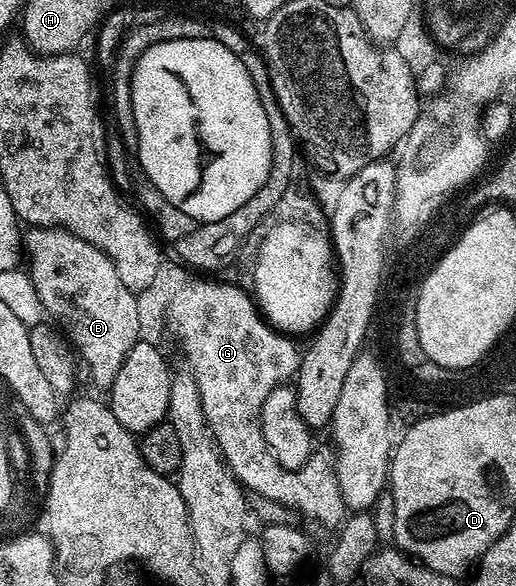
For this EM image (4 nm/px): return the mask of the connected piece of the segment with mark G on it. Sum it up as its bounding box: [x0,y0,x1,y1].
[169,278,347,529]

